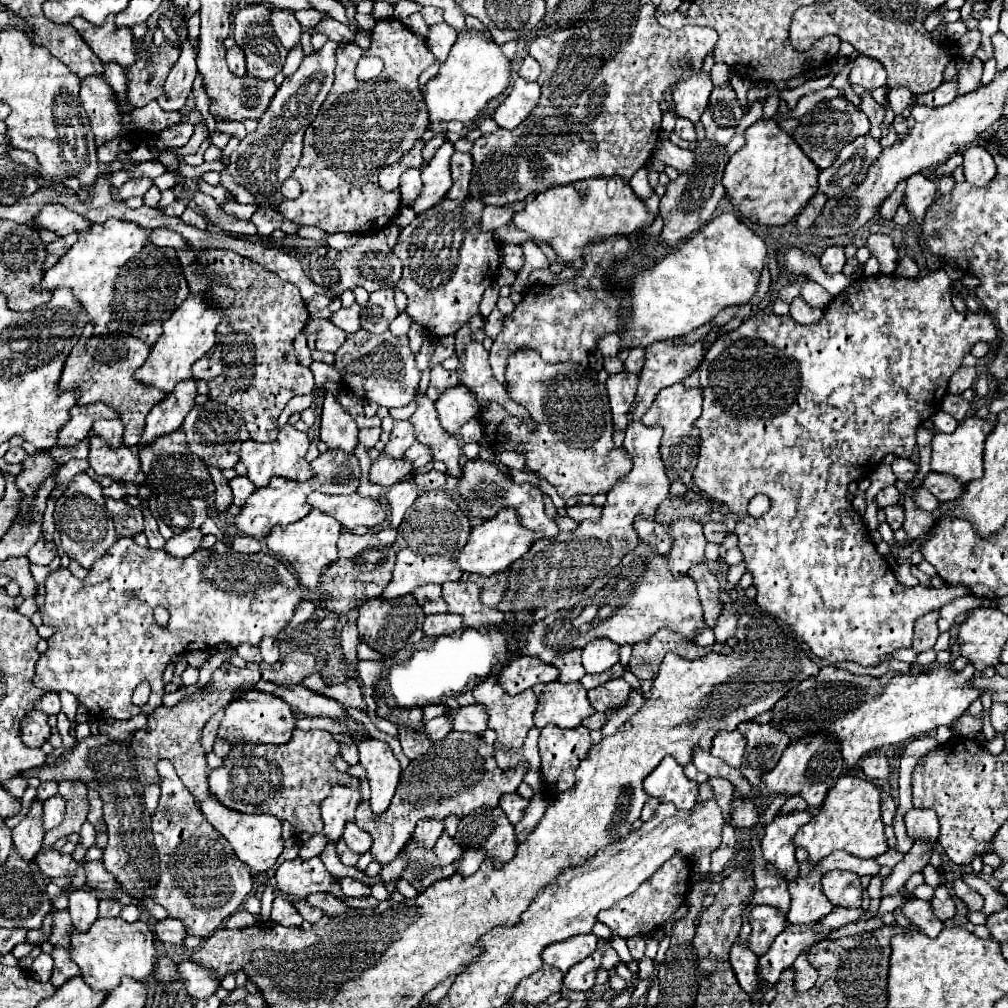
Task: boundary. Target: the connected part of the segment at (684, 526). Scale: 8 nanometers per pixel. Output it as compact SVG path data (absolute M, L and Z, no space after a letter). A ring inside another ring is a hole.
M690 519L674 521L670 525L672 549L668 553L668 563L674 577L688 575L690 567L704 561L706 539L702 533L702 525Z

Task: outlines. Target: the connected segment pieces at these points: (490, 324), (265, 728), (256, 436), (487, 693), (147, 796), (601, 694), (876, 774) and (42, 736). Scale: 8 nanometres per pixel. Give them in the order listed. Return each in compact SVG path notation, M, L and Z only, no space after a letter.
M494 309L494 311L490 313L490 317L484 319L482 329L484 329L486 337L496 339L496 337L502 333L502 325L504 325L504 315L502 315L498 309Z
M246 691L238 699L232 699L226 707L226 713L218 725L218 737L228 741L230 745L238 743L252 743L252 745L278 745L286 743L292 737L294 723L298 715L292 707L272 693L262 691Z
M182 249L176 253L190 293L202 295L210 305L218 305L218 309L222 309L222 321L216 329L216 345L192 365L194 377L208 383L208 397L212 401L226 405L228 409L234 409L242 415L250 439L258 443L272 443L278 435L276 419L284 411L286 403L298 393L314 391L314 377L310 367L300 365L294 353L294 339L306 327L310 317L306 303L292 283L282 281L274 271L268 271L260 263L230 249Z
M490 675L486 677L482 683L478 683L474 689L472 689L472 695L476 699L476 703L484 705L486 713L488 713L488 729L494 729L496 735L498 735L498 743L504 745L506 749L520 749L524 739L526 739L526 733L534 727L534 721L532 721L532 715L536 711L536 697L532 693L532 689L528 691L522 691L520 695L514 695L510 697L498 683L496 683L496 677Z
M150 783L150 785L144 785L144 801L146 801L146 809L152 813L154 807L158 805L158 785L156 783Z
M618 677L618 679L606 681L600 687L590 689L588 699L596 711L608 713L608 711L616 711L616 709L622 709L624 705L628 705L630 691L632 691L630 683L626 683L622 677Z
M870 751L862 763L862 773L868 777L868 779L886 779L890 775L890 765L888 765L888 759L884 753L880 751Z
M32 711L24 717L20 725L20 737L22 743L28 747L40 747L50 737L50 725L48 715L42 711Z

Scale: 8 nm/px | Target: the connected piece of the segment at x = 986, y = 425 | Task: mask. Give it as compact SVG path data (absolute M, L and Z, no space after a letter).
M988 415L986 419L966 417L958 423L958 429L954 433L936 433L932 439L932 459L930 467L936 473L952 475L960 483L968 483L972 479L982 477L982 451L984 451L984 439L994 429L994 415Z

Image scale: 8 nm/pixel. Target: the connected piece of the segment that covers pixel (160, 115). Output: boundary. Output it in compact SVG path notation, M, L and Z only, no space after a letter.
M156 101L148 103L142 109L134 109L132 113L124 115L124 123L130 123L132 127L144 129L144 131L150 131L150 133L158 133L162 129L168 129L168 127L180 123L180 121L182 121L182 113L178 113L178 111L166 113L158 107Z

